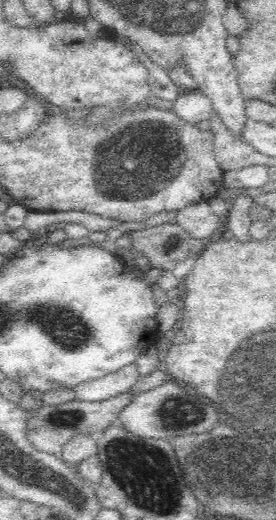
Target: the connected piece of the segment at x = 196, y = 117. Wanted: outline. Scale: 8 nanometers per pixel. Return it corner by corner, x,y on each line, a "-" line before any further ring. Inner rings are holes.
197,88
191,92
181,92
179,98
173,102
173,114
183,120
185,124
199,126
203,120
211,120
213,108
209,98
205,98

